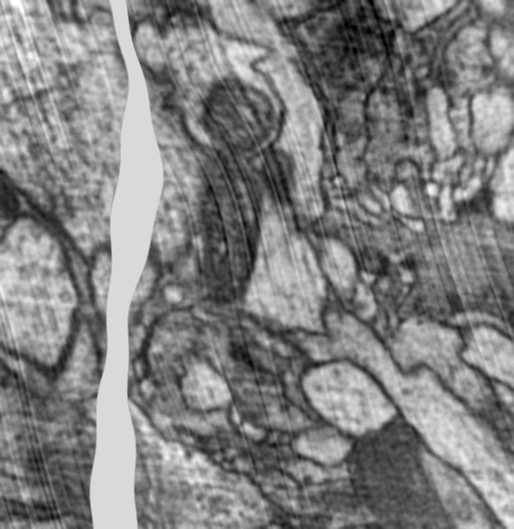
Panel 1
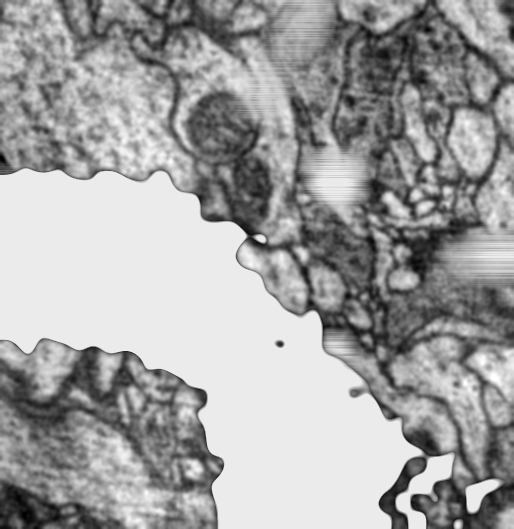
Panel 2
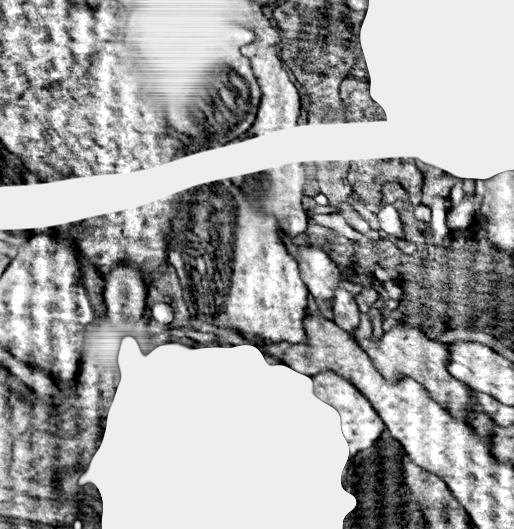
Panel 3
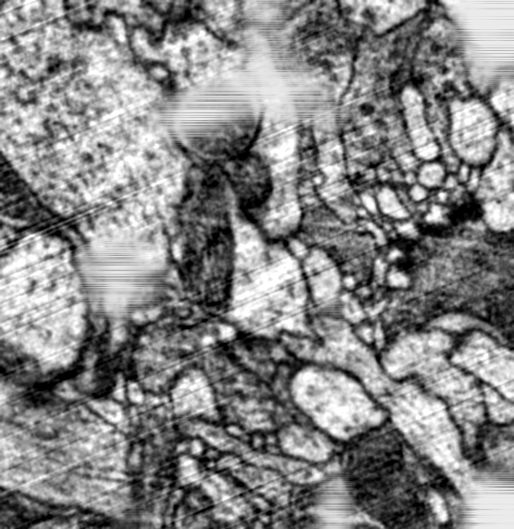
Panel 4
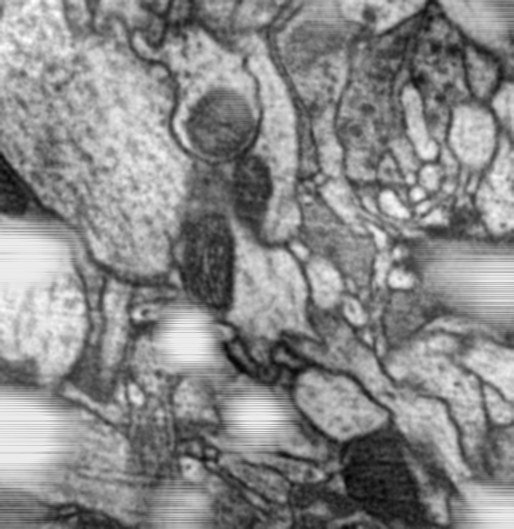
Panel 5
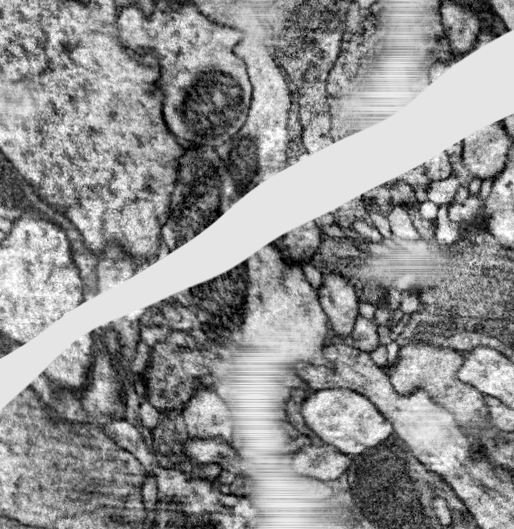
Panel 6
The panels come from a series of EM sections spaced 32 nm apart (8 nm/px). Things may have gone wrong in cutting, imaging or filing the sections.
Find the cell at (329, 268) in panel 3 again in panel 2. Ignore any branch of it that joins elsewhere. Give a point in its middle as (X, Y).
(330, 291)

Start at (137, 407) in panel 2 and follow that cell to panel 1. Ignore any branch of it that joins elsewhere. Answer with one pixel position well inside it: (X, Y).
(147, 388)

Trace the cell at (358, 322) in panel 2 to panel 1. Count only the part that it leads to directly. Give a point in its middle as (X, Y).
(366, 306)

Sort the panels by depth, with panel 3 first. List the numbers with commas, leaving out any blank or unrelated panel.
3, 1, 6, 4, 5, 2

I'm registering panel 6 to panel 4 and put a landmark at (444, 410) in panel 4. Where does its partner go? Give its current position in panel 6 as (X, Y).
(450, 421)

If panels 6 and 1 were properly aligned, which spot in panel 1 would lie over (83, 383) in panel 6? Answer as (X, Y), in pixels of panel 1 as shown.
(59, 365)

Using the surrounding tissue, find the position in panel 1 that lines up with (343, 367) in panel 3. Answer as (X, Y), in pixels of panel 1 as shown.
(359, 355)

